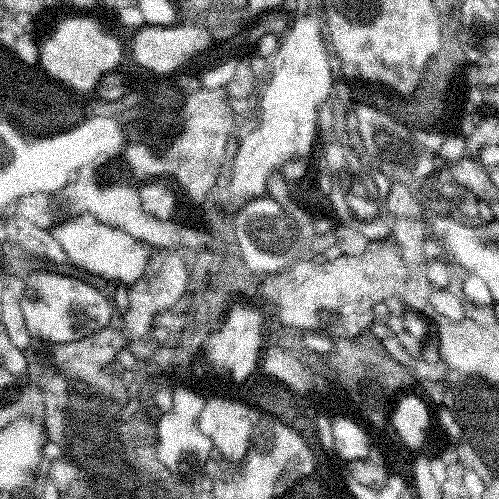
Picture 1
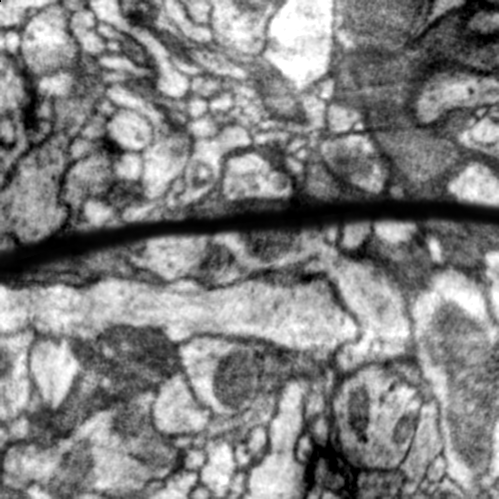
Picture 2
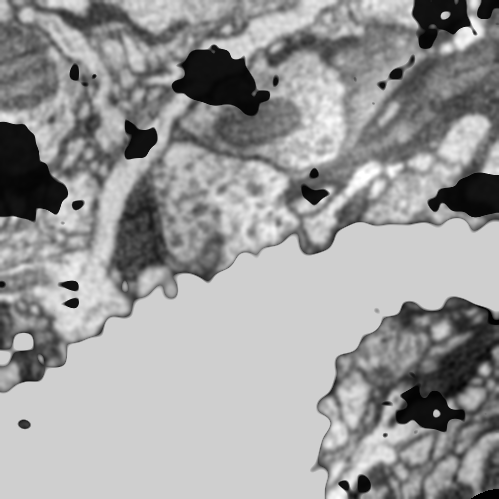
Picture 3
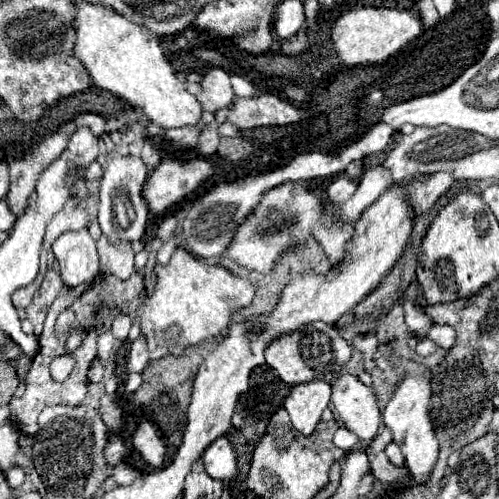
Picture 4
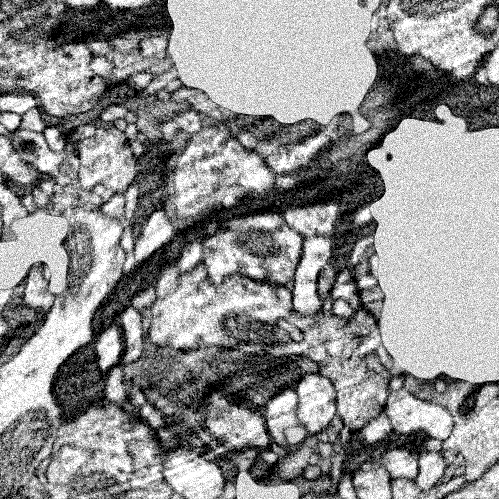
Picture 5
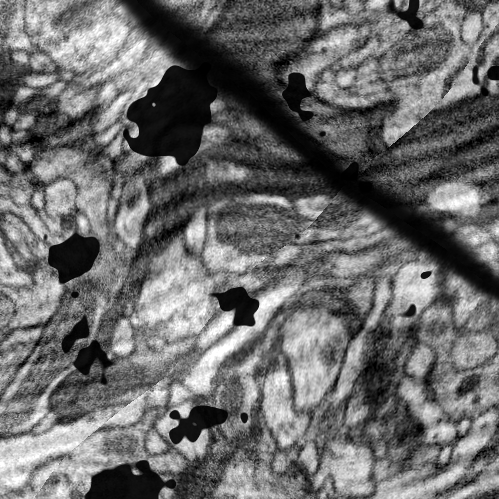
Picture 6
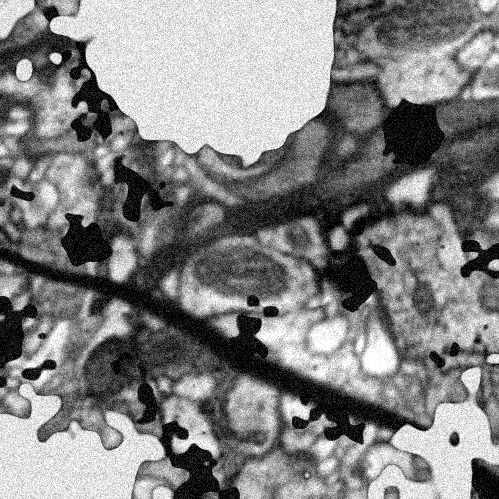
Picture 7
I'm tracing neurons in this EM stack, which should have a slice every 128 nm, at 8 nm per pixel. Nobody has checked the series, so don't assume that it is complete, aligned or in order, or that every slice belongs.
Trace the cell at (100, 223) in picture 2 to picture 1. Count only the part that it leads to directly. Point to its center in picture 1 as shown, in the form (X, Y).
(417, 329)

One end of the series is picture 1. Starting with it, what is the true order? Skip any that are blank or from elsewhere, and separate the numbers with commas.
1, 4, 2, 6, 7, 5, 3

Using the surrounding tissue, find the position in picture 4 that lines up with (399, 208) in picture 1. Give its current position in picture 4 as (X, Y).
(87, 234)

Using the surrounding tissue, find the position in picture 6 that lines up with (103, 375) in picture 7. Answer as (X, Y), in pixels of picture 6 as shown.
(69, 396)

